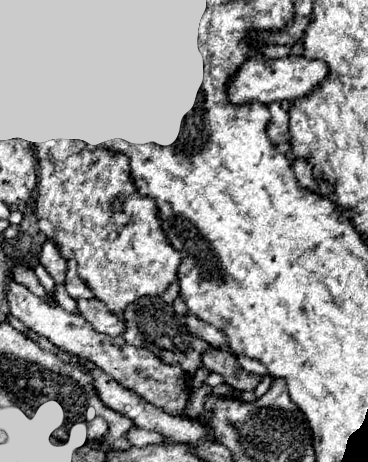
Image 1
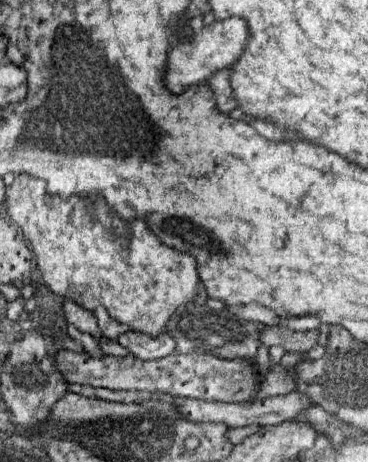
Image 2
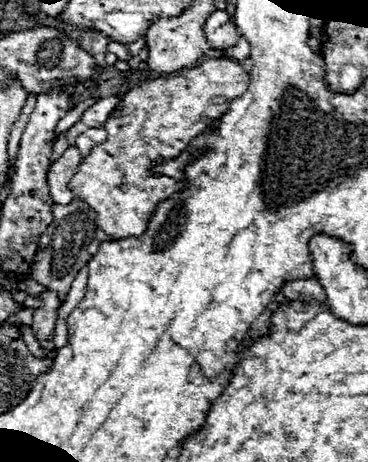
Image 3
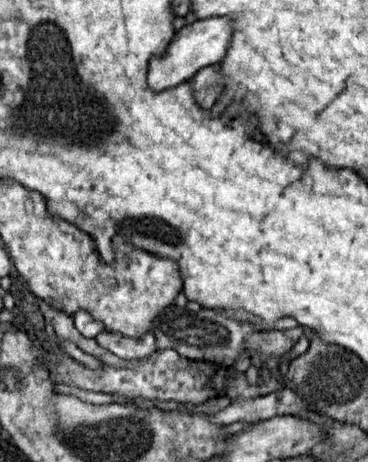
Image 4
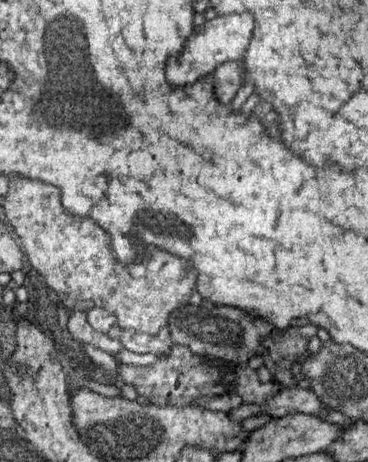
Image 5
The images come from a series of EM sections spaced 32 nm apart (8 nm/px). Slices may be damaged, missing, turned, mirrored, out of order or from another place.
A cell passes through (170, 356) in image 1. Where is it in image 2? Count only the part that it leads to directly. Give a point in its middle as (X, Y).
(197, 329)

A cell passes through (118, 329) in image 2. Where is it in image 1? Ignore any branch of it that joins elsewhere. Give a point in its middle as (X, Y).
(76, 288)

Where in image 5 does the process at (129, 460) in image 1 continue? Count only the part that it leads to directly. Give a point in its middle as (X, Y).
(297, 435)

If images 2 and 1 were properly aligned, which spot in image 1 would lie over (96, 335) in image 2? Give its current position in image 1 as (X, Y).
(59, 286)

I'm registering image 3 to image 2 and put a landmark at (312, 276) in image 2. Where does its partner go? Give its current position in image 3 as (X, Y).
(107, 348)

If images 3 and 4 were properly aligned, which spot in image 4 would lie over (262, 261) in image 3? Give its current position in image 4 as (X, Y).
(180, 135)

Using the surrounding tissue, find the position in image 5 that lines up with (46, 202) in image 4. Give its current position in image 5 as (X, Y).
(61, 197)

